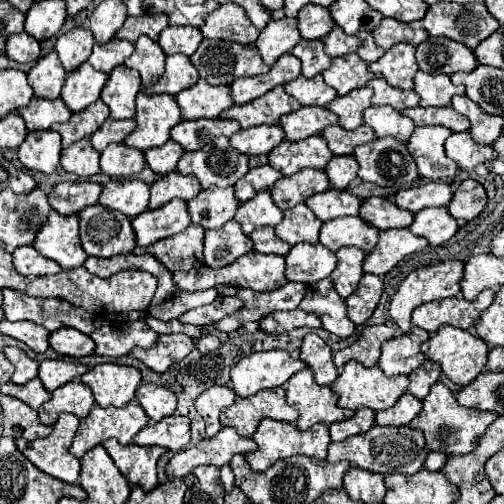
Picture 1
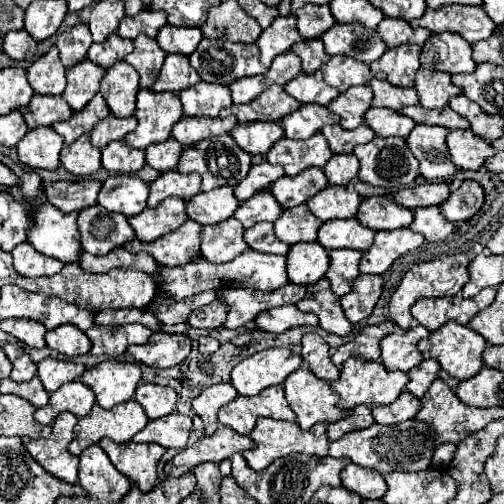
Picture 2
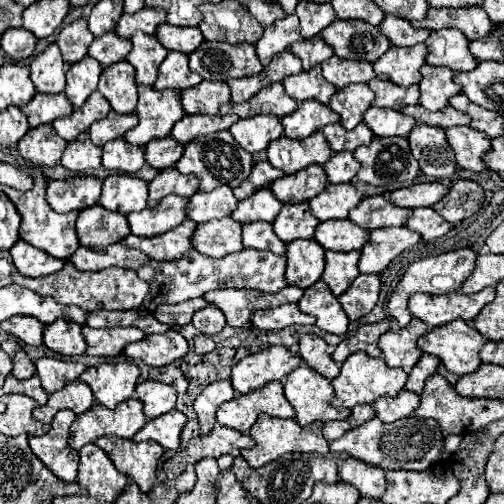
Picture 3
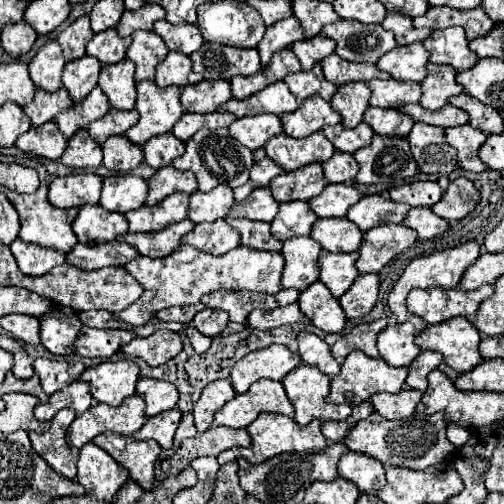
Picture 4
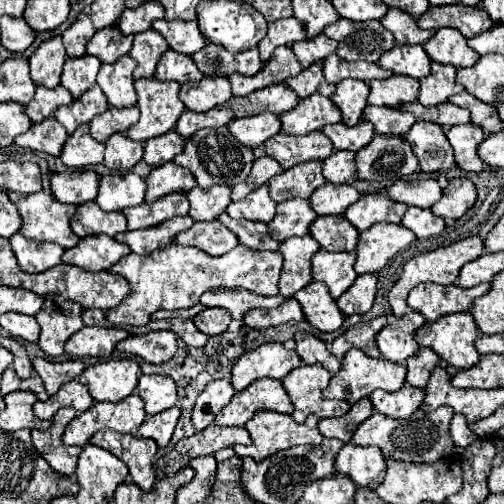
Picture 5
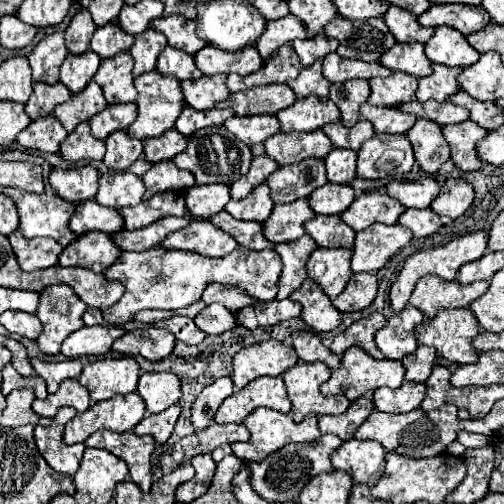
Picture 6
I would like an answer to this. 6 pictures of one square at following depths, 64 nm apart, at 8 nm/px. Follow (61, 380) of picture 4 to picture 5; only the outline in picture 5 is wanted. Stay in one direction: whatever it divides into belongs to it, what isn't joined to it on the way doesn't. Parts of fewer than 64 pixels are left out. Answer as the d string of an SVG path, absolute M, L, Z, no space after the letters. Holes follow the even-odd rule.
M34 358L32 366L38 372L38 376L44 380L48 394L56 394L58 388L64 382L70 382L70 380L78 378L80 372L84 370L84 362L82 360L50 362L50 360L44 360L44 358Z

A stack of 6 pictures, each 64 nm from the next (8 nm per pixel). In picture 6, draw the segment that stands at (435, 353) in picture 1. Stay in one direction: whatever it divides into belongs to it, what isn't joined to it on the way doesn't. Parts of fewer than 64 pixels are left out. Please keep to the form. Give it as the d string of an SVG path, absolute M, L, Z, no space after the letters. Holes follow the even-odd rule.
M470 308L440 310L434 318L420 322L414 334L418 344L434 346L450 362L474 364L478 360L472 340L480 334L480 324Z

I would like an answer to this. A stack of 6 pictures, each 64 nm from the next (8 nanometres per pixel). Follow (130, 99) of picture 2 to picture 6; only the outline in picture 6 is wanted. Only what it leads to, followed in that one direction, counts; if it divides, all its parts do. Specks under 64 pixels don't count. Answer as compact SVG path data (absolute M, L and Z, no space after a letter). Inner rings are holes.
M116 54L112 58L102 60L98 72L94 74L94 82L102 88L108 104L136 100L138 92L134 88L132 66L134 60L130 54Z

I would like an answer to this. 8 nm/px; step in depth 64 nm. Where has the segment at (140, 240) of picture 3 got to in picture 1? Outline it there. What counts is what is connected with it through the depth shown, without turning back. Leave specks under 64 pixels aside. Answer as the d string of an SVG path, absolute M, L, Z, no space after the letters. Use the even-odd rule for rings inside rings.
M190 224L180 234L158 240L156 244L150 244L148 248L136 246L132 252L152 254L170 272L188 270L188 268L196 268L196 264L202 264L202 240L204 240L204 228L200 228L198 224Z

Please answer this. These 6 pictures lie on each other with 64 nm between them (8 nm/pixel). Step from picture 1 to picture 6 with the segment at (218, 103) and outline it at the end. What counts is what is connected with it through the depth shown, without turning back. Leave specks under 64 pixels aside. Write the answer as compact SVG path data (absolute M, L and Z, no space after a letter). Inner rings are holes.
M226 74L202 76L198 80L184 80L182 94L184 94L186 104L196 108L196 110L214 108L216 102L226 100L230 96L224 82L226 82Z

